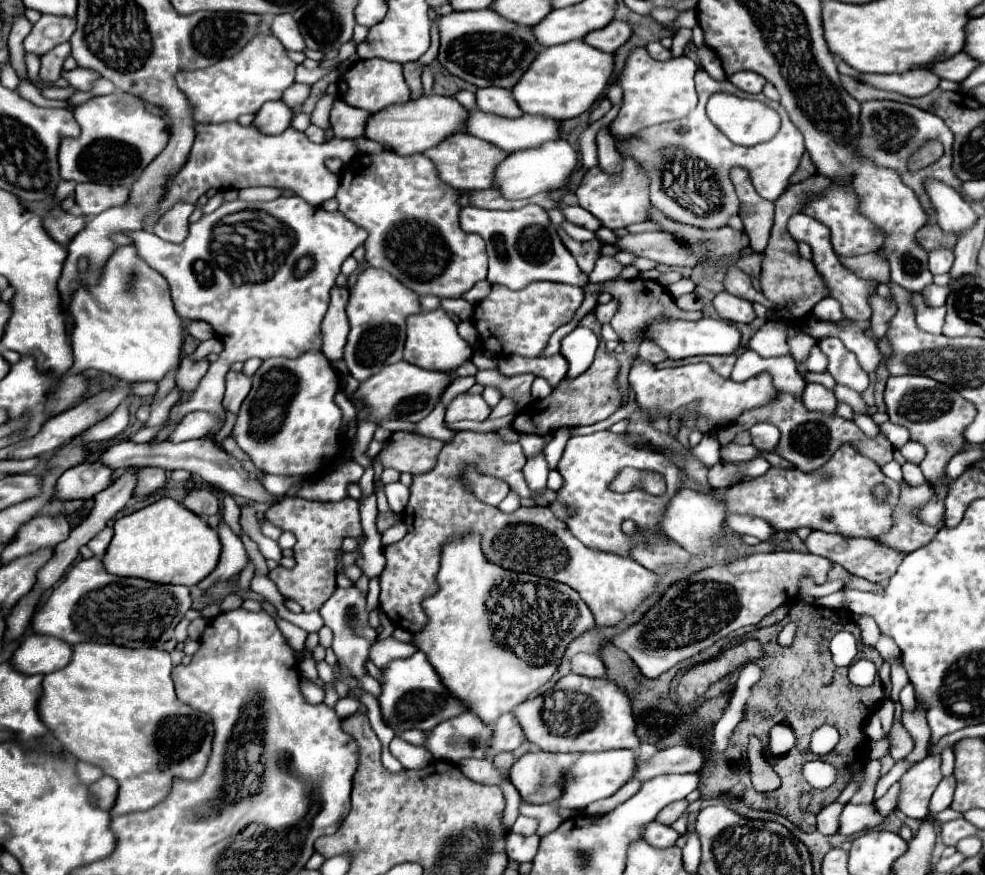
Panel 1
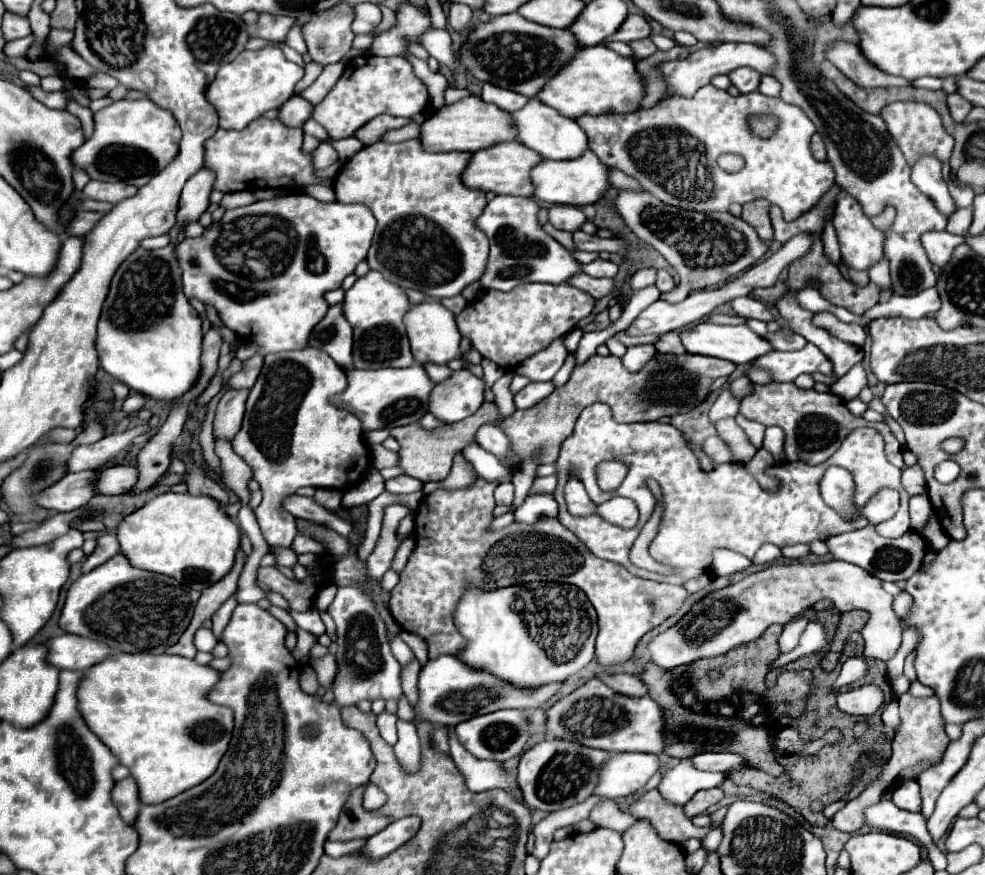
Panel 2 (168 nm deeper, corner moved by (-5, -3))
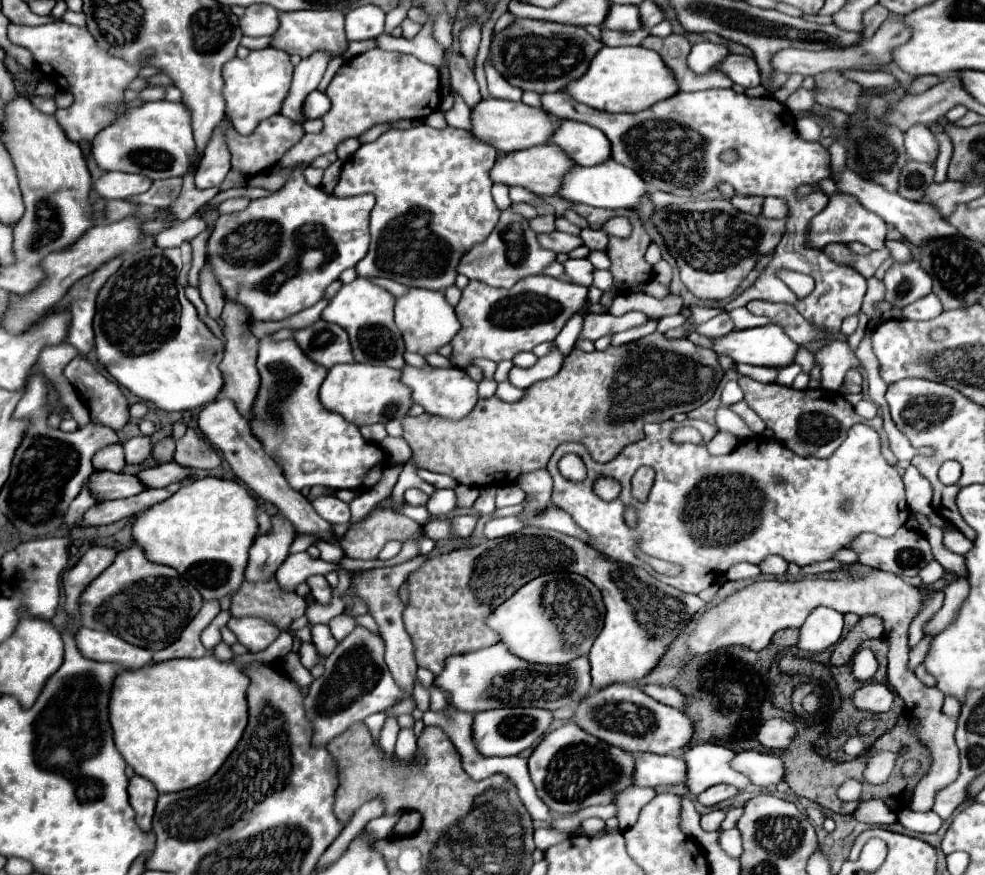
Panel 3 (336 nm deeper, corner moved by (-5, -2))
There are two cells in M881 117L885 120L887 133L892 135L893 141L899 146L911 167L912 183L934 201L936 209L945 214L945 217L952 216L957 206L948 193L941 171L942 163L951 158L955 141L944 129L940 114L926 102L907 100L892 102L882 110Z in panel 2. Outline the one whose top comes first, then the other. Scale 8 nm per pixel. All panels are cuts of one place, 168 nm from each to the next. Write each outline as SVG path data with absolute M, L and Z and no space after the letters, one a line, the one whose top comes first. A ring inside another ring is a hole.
M912 100L892 102L882 110L881 117L885 120L887 133L892 135L910 167L914 166L920 155L931 154L942 163L951 158L954 138L944 129L940 114L928 103Z
M931 154L920 155L914 166L911 167L911 180L935 203L936 209L945 217L952 216L957 209L950 196L945 180L943 180L942 161Z

